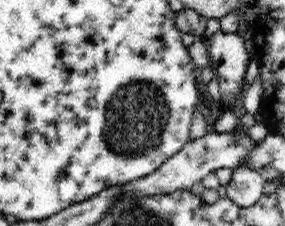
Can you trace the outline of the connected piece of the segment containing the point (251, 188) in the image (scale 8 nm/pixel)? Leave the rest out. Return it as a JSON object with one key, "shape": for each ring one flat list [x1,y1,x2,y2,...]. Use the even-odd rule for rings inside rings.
{"shape":[[242,165,234,169,230,177,230,181,226,185,226,194,240,207,250,207,263,194,265,181,258,170,252,170,252,168]]}

